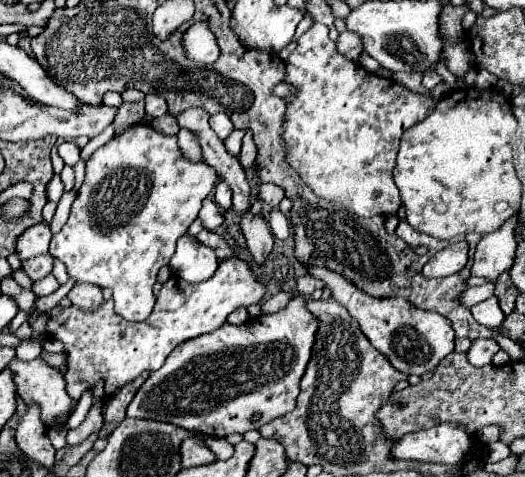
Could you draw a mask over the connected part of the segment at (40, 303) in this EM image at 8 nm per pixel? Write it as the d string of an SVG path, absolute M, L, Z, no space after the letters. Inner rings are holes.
M69 278L69 280L59 287L59 289L48 296L39 297L35 301L35 306L41 312L46 313L54 306L56 306L61 299L66 297L68 292L73 288L74 284L76 284L76 280L74 278Z

